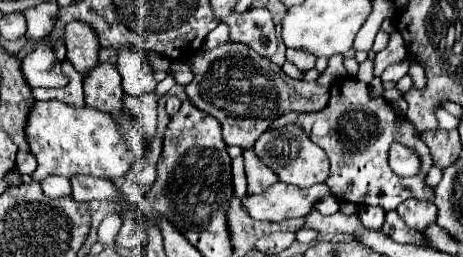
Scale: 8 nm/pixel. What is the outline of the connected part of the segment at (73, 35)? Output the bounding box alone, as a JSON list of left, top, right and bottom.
[64,21,100,75]

